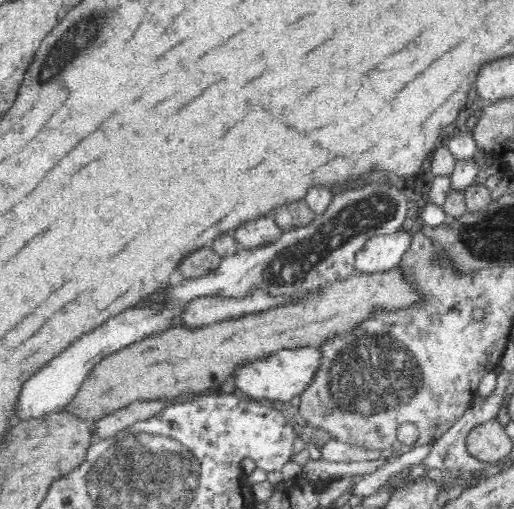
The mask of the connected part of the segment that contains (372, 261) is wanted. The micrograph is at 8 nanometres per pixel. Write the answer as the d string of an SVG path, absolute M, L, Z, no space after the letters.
M397 230L370 234L354 254L354 266L365 273L380 273L393 269L407 250L410 235Z

